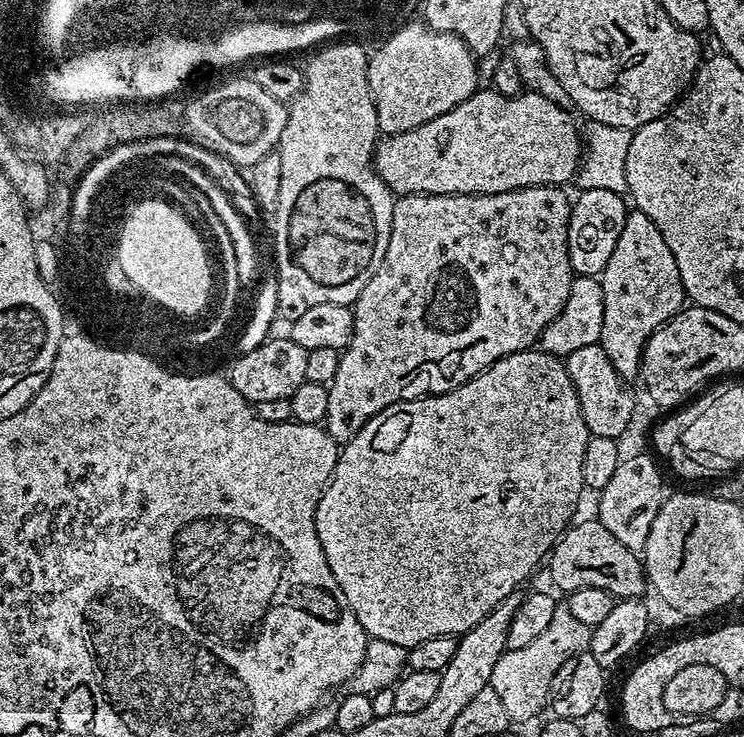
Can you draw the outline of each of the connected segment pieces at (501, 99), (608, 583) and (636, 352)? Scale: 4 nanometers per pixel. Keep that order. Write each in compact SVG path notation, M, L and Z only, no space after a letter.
M477 90L473 96L466 98L458 106L454 106L454 110L446 110L446 114L438 114L438 118L430 118L430 122L422 122L422 126L414 126L405 132L393 132L385 135L377 143L374 153L376 171L388 183L388 189L393 194L399 194L400 196L410 196L414 192L430 192L442 194L443 196L471 196L481 192L498 194L499 192L513 192L519 188L564 186L567 185L567 180L569 182L575 177L582 157L582 132L576 129L576 124L572 121L573 113L571 111L568 113L563 108L563 103L557 102L555 99L533 90L528 90L523 94L517 94L515 96L504 96L495 90L487 91Z
M598 518L573 523L552 547L546 560L548 576L561 588L564 594L578 590L582 586L594 586L606 590L611 596L622 600L635 600L646 592L646 577L641 557L626 550Z
M639 210L629 211L622 234L618 234L618 246L614 246L614 254L610 254L610 262L606 262L602 283L604 313L599 343L602 350L606 350L606 358L610 358L614 370L618 370L621 378L632 382L640 375L642 354L650 334L654 334L654 330L658 330L660 325L665 324L686 304L682 278L678 274L678 262L674 262L674 254L670 254L670 246L666 246L666 238L662 238L658 226Z

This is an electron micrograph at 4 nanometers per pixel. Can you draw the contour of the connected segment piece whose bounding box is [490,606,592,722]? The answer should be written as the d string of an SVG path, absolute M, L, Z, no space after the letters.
M557 606L554 619L530 646L522 650L508 648L500 655L494 665L491 687L503 703L509 721L532 720L540 711L545 711L550 694L550 682L554 682L554 674L558 674L558 666L566 662L574 654L585 651L592 642L592 629L587 628L570 614L567 606Z

